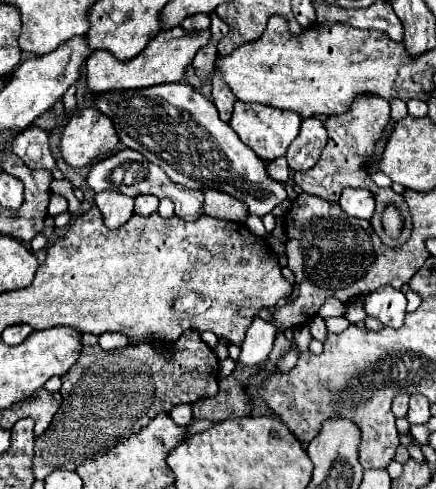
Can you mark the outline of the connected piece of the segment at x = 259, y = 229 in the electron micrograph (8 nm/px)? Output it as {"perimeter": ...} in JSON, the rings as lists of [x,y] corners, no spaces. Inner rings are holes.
{"perimeter":[[[250,214],[250,216],[248,216],[248,220],[246,220],[246,226],[248,226],[248,230],[250,230],[252,234],[256,234],[256,236],[264,236],[264,234],[266,234],[266,230],[264,230],[264,224],[262,224],[260,216],[256,216],[256,214]]]}

